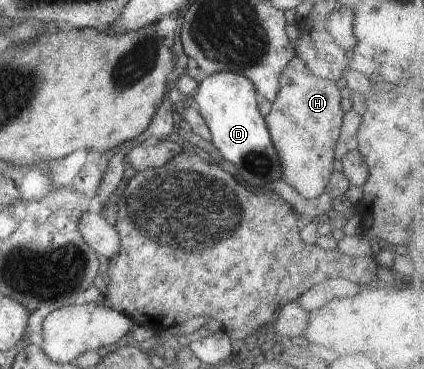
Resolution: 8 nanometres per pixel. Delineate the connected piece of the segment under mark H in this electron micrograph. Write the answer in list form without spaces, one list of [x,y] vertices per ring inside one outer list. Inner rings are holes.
[[[303,54],[289,59],[279,75],[276,99],[273,100],[269,113],[264,116],[264,121],[271,142],[279,156],[281,179],[292,186],[303,198],[312,199],[323,194],[329,175],[333,171],[334,146],[342,125],[344,112],[339,105],[341,98],[335,82],[311,74],[306,64],[307,60]]]

